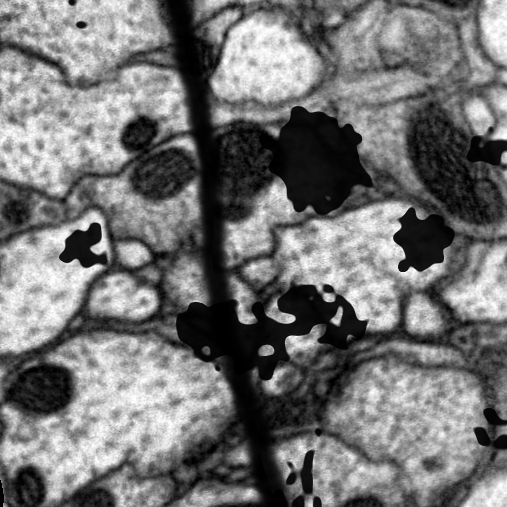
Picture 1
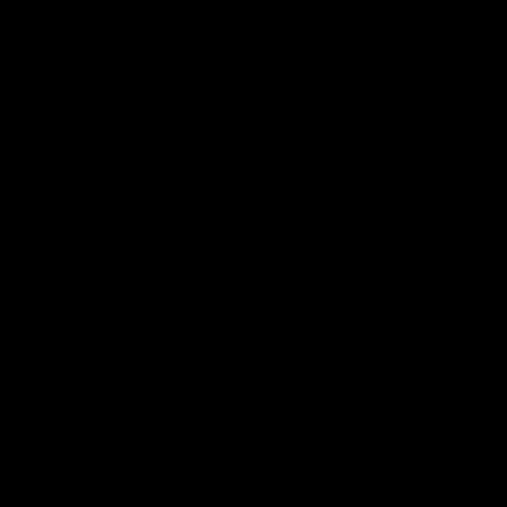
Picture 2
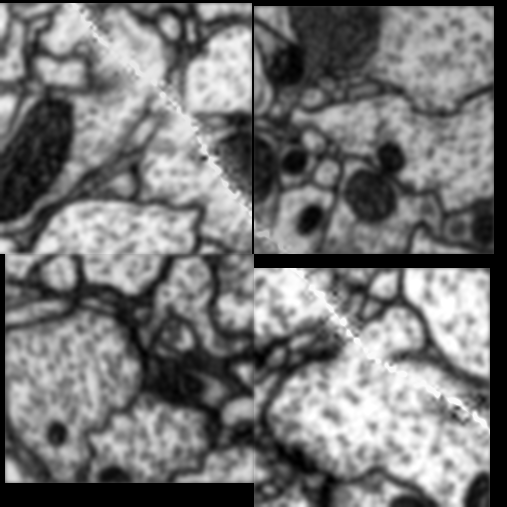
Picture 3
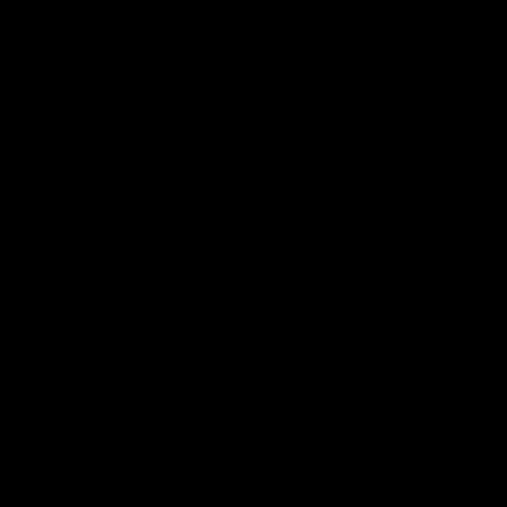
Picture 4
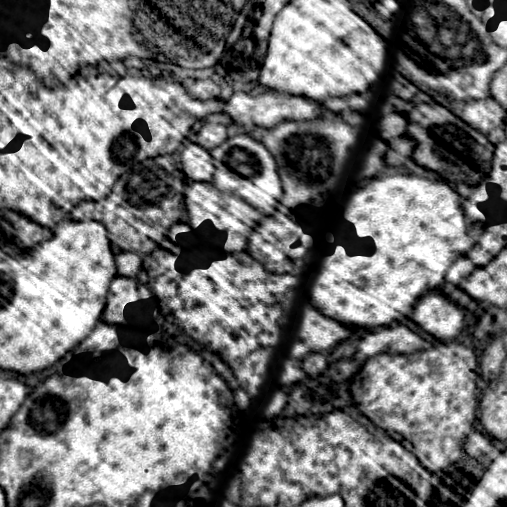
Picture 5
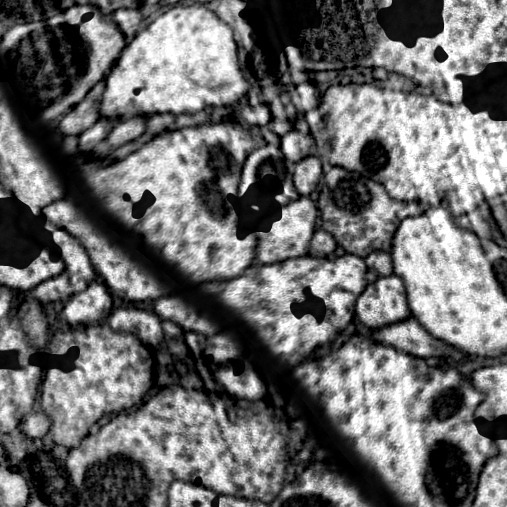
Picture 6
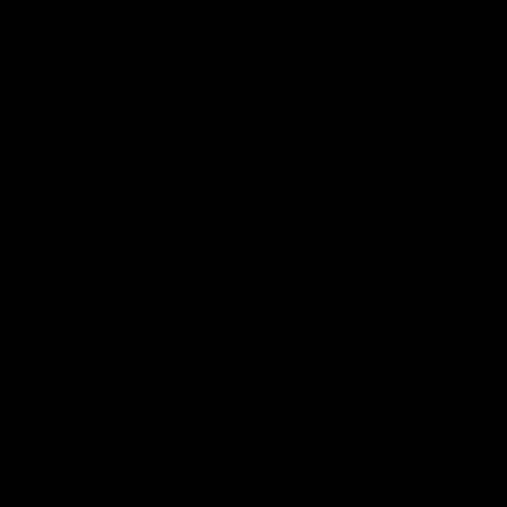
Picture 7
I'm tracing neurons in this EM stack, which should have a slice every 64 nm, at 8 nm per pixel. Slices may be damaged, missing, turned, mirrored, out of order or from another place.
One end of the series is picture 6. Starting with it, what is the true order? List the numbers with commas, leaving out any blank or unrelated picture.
6, 5, 1, 3

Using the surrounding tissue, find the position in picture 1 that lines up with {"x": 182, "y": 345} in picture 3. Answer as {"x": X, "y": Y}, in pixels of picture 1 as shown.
{"x": 278, "y": 387}

